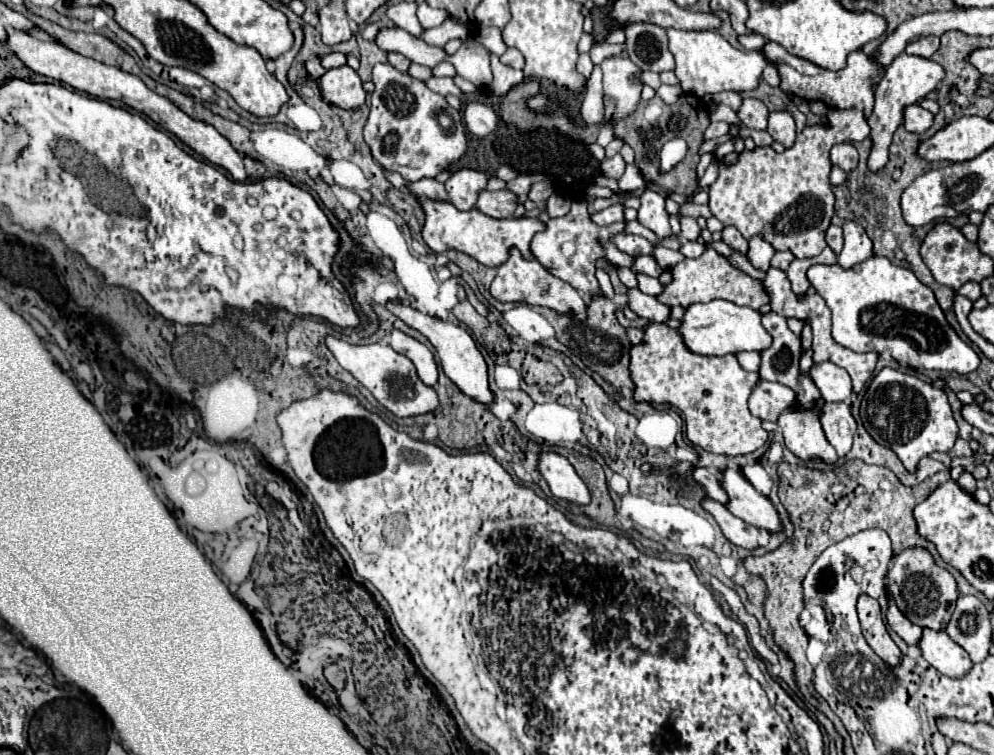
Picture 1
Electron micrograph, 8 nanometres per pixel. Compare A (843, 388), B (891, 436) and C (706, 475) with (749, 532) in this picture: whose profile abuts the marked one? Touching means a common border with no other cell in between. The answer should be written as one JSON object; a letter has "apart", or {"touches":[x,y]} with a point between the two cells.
{"A":"apart","B":"apart","C":{"touches":[714,499]}}

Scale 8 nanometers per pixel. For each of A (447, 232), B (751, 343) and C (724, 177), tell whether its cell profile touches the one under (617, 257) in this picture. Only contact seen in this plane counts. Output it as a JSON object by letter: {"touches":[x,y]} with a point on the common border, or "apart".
{"A":{"touches":[533,238]},"B":"apart","C":"apart"}

